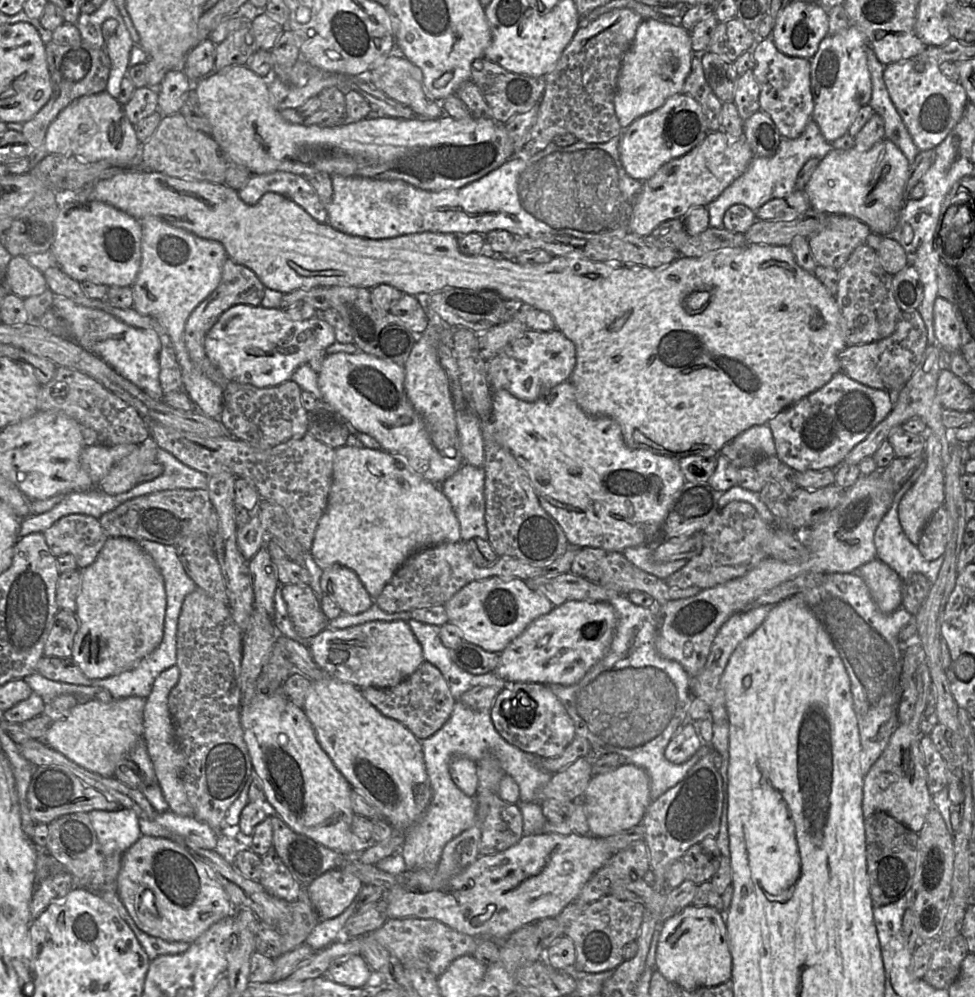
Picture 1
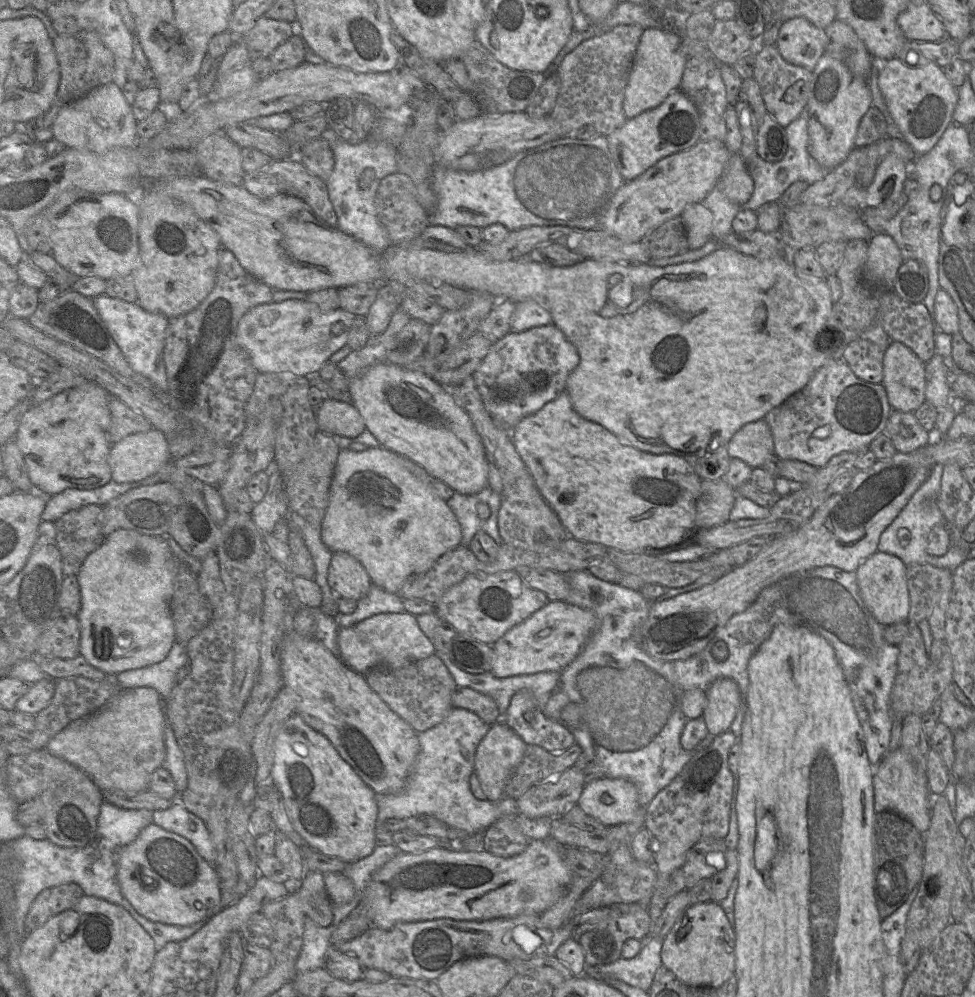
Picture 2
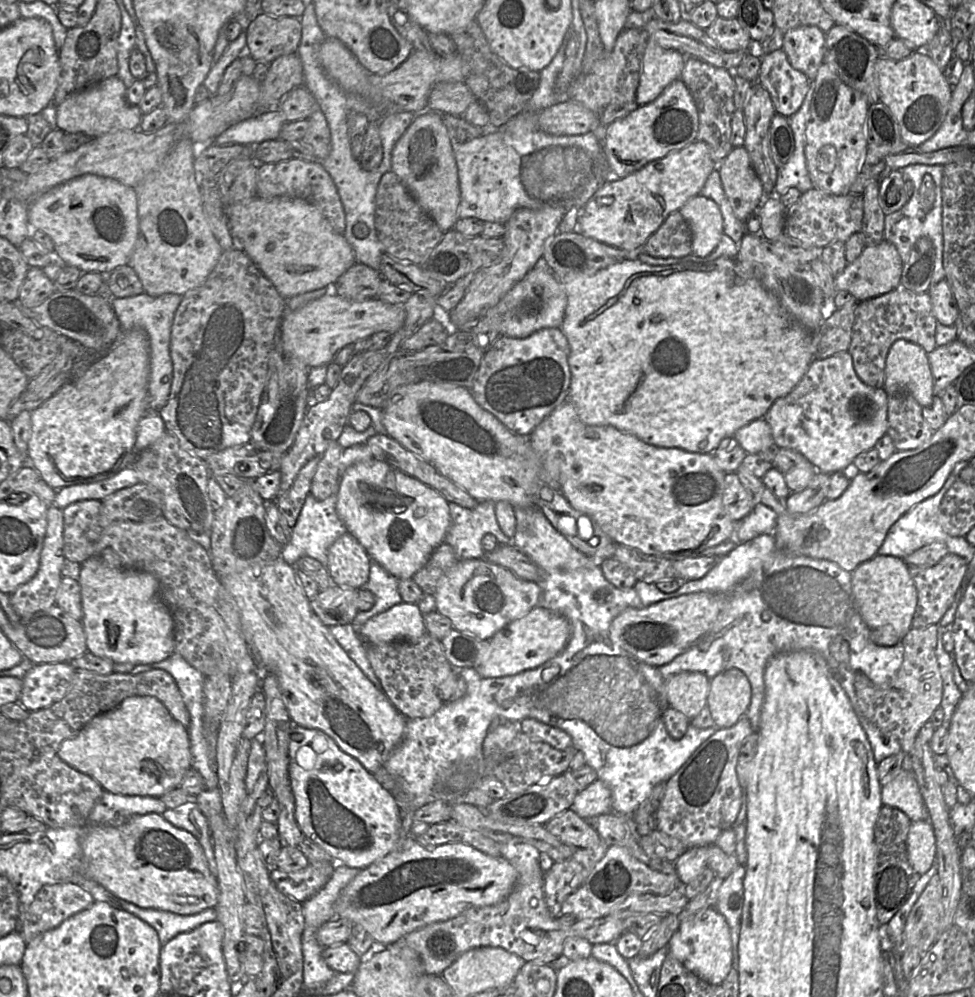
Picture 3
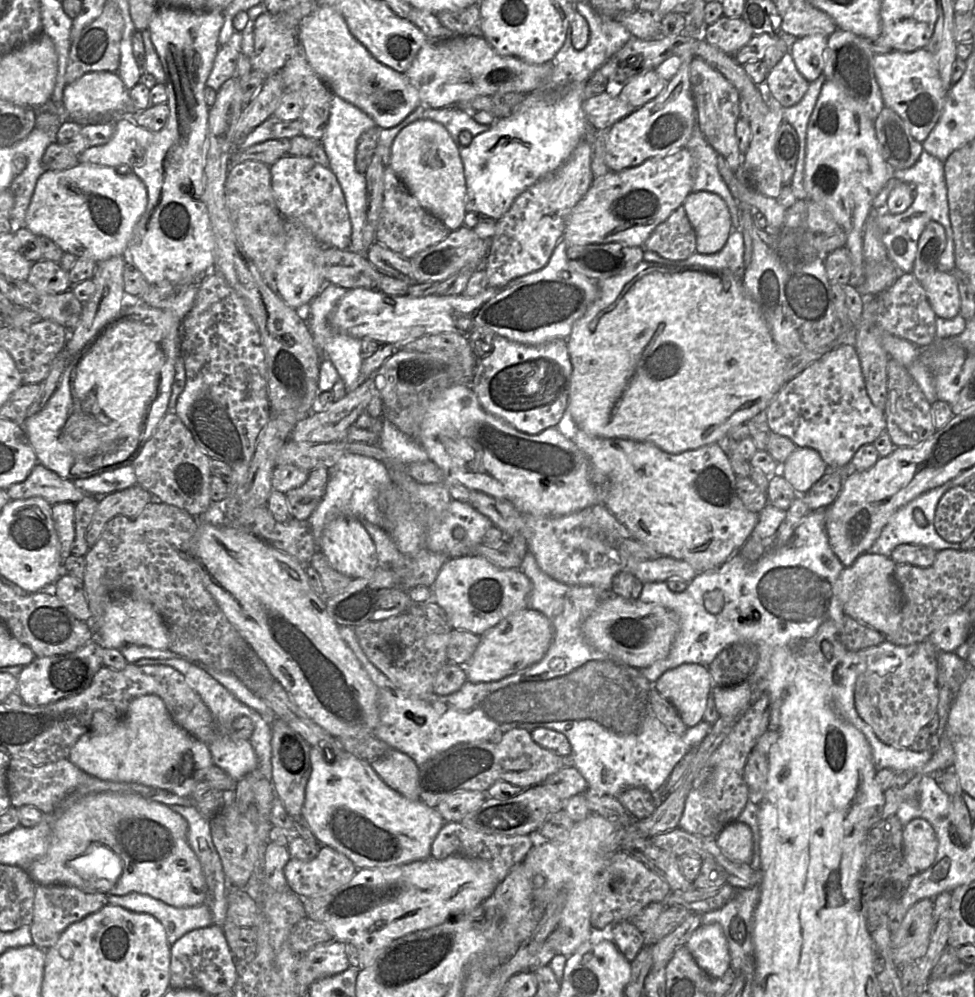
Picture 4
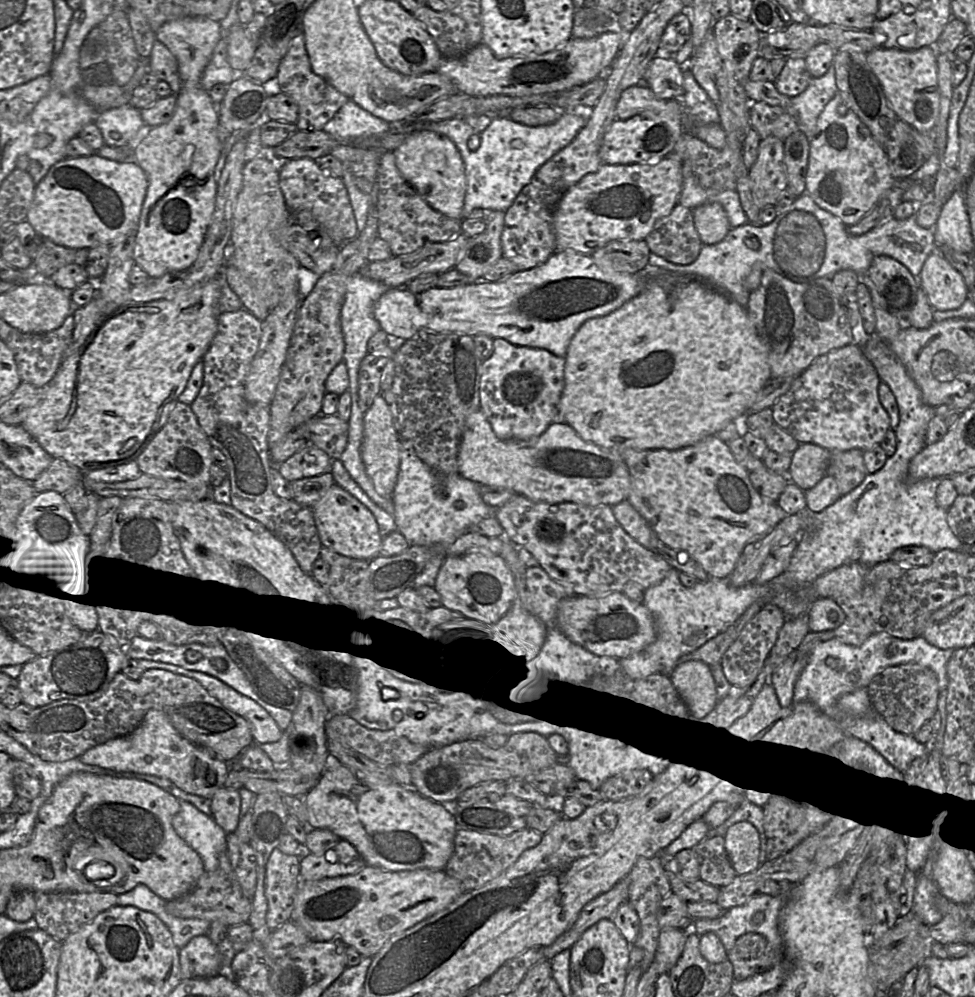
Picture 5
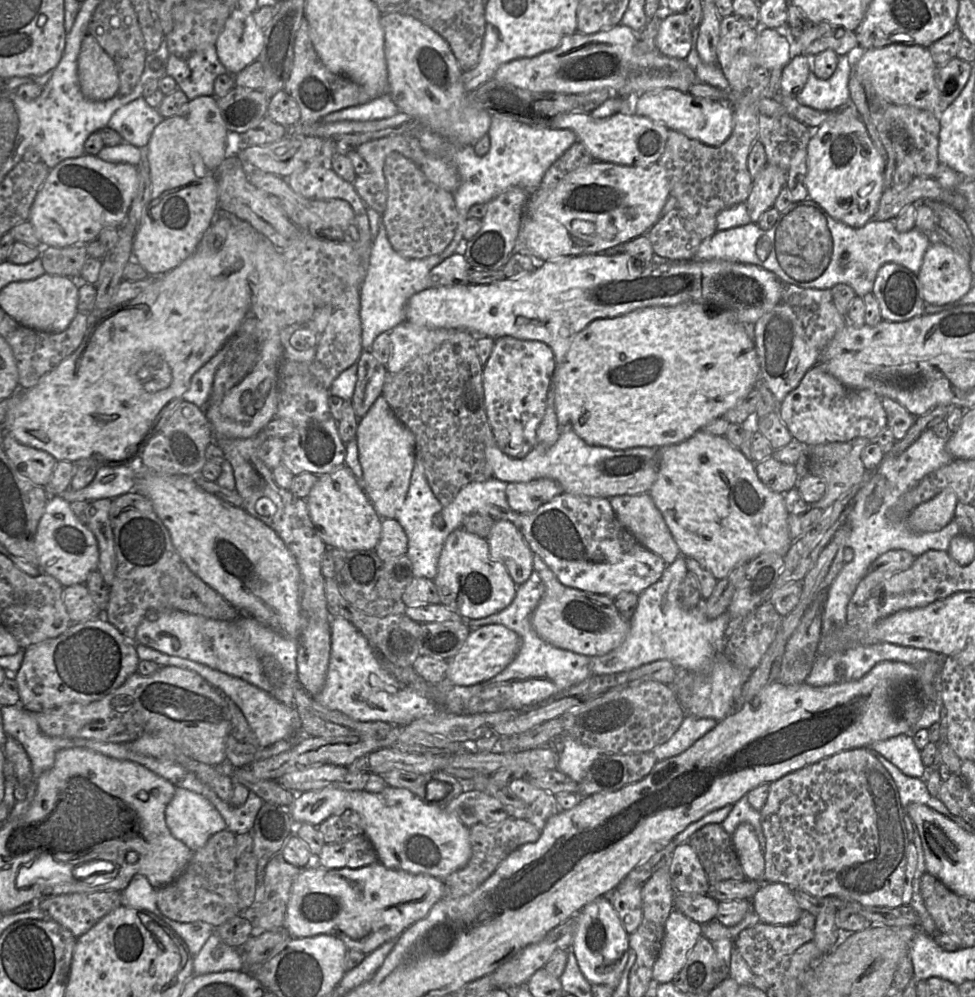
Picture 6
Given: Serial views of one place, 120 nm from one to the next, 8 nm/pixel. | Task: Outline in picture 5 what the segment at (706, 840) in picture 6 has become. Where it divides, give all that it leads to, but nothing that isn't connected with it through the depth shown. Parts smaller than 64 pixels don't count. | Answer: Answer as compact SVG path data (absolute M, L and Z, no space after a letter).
M709 834L693 849L700 862L700 879L719 888L733 882L737 872L726 852L723 835Z

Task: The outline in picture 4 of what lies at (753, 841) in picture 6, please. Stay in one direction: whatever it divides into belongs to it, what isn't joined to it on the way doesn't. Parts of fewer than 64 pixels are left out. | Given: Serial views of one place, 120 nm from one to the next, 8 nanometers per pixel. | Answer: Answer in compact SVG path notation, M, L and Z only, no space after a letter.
M738 821L728 824L717 835L716 843L729 860L750 865L753 838L748 825Z

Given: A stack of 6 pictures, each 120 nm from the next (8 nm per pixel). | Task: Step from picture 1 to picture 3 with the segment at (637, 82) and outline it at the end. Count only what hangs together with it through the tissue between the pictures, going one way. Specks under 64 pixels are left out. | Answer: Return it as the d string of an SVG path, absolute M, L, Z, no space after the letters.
M647 41L635 102L638 106L654 101L673 81L680 79L686 57L676 50L665 49Z

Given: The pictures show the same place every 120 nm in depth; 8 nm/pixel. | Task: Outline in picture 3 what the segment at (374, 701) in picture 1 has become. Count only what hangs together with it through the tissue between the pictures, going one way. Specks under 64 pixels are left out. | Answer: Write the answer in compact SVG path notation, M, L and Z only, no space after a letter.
M426 632L415 642L366 644L366 655L380 680L381 689L405 718L429 717L444 704L438 695L438 688L453 668L445 656L441 640Z

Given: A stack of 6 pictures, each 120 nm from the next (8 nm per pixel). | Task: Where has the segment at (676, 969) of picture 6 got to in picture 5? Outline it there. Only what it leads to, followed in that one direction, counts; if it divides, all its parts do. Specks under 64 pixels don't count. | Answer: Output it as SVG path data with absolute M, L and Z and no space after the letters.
M679 928L661 929L659 944L655 955L659 973L668 973L680 958L689 932Z

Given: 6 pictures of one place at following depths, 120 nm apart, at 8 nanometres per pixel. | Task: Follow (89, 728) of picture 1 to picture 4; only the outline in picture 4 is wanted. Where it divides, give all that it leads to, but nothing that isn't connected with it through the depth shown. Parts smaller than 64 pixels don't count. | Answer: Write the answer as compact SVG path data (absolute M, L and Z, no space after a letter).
M156 695L134 699L121 717L95 712L89 731L73 745L67 759L100 780L137 783L179 797L190 797L196 785L204 781L207 771L214 766L208 744L178 726Z

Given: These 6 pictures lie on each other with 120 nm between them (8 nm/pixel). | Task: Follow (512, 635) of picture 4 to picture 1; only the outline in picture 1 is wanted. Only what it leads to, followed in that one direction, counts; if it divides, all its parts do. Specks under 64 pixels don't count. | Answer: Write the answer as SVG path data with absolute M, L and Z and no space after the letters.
M568 601L562 605L554 607L549 613L535 619L519 636L512 640L508 646L499 653L499 663L494 672L507 682L530 682L544 685L560 684L570 686L579 682L584 675L599 662L608 652L613 640L617 626L617 615L613 607L608 602L588 602L588 601Z

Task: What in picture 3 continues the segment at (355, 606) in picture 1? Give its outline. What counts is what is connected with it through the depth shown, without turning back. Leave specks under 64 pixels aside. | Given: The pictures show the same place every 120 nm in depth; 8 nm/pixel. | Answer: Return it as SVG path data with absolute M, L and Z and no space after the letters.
M346 530L328 549L327 569L333 585L356 590L364 588L371 561L365 548Z

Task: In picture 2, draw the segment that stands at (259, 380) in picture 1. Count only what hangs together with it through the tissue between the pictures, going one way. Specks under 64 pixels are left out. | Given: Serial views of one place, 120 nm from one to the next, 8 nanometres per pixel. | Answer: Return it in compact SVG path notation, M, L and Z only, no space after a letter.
M304 299L272 302L256 306L242 317L237 328L237 340L248 351L258 373L313 375L332 354L347 345L357 318L363 317L340 308L323 312Z

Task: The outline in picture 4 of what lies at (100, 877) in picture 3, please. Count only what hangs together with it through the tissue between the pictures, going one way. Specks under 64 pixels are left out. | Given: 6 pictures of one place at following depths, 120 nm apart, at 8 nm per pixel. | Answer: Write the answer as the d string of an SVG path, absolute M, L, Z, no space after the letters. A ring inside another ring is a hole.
M101 792L96 794L89 794L75 802L72 806L69 808L63 810L60 812L55 820L53 821L52 829L51 829L51 836L50 836L50 842L47 849L47 852L44 856L41 858L35 860L27 870L27 873L31 877L31 879L36 883L36 885L54 885L54 884L61 884L61 885L68 885L76 887L84 892L102 892L107 895L118 895L118 896L124 896L132 892L136 892L139 894L145 894L148 896L151 896L157 900L160 900L170 906L176 907L176 908L187 908L187 907L194 907L198 905L205 904L206 900L206 892L207 892L207 885L205 881L205 877L203 875L203 871L201 868L201 864L191 849L188 839L187 839L187 832L188 832L188 824L186 820L180 816L178 813L174 812L170 806L154 802L151 800L148 800L140 795L132 794L132 793L118 793L118 792ZM94 845L102 846L102 848L106 852L113 853L116 857L119 858L122 866L122 872L120 877L115 883L110 884L107 880L99 880L97 882L95 881L95 878L92 877L90 879L85 880L82 877L81 873L78 873L77 870L70 866L70 864L76 864L81 871L86 872L86 868L84 868L84 865L86 865L86 861L89 861L90 859L86 859L82 861L80 864L77 863L77 861L87 853L87 851Z

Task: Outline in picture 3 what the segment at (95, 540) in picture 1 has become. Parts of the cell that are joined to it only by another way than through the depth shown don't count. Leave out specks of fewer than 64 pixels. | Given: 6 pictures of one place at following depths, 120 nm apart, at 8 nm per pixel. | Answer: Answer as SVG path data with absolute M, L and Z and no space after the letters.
M91 499L74 502L63 509L63 553L65 559L82 564L93 556L94 543L87 539L86 532L99 515L101 507L101 501Z

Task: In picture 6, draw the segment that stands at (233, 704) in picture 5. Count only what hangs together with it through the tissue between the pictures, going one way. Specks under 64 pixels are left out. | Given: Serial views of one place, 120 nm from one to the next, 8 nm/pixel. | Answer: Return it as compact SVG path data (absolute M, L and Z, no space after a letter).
M186 660L189 661L189 670L199 674L240 708L261 748L269 747L286 737L293 737L296 733L302 733L301 720L297 711L281 703L267 691L240 678L225 674L192 660Z

